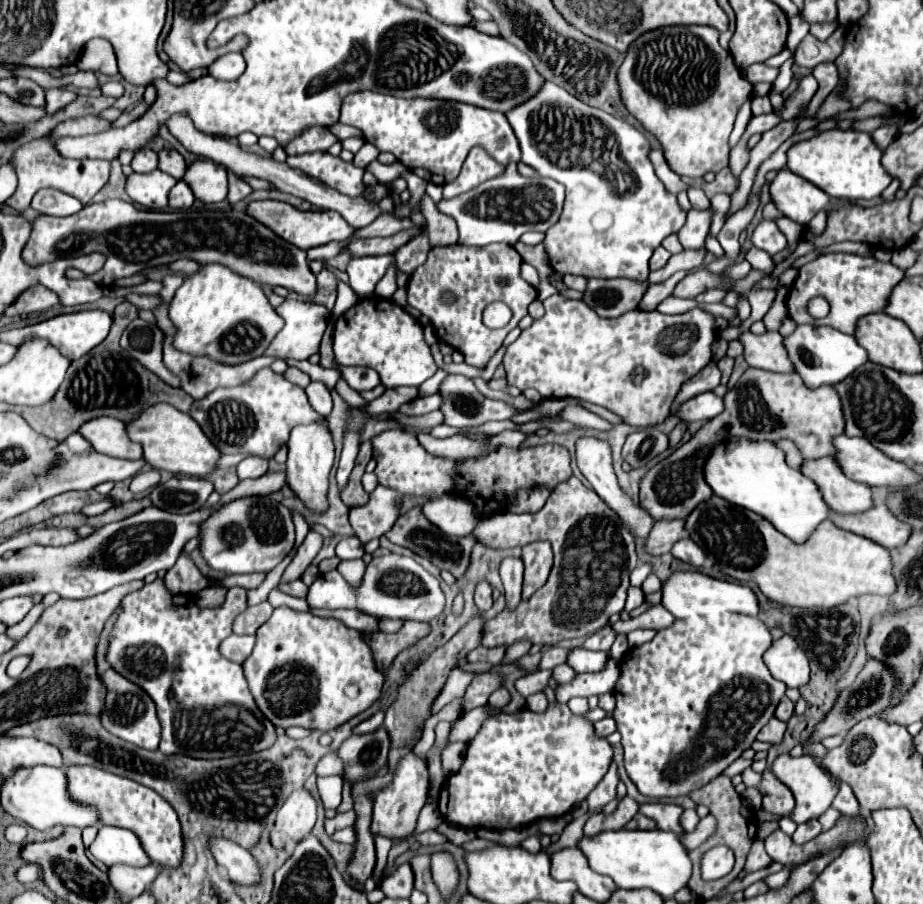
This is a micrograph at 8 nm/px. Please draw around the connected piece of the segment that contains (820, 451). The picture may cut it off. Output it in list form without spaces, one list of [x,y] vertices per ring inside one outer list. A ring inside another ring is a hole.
[[[750,367],[738,379],[736,387],[724,395],[724,409],[726,411],[722,411],[712,421],[708,421],[708,425],[704,425],[688,443],[684,443],[670,457],[666,457],[656,467],[652,467],[646,473],[646,477],[642,479],[642,483],[640,483],[640,505],[644,505],[644,511],[648,511],[648,515],[652,515],[654,521],[686,519],[698,503],[702,503],[704,499],[708,499],[712,495],[712,489],[708,487],[708,483],[704,483],[704,473],[702,473],[704,459],[710,455],[710,449],[714,445],[724,443],[732,435],[748,437],[748,439],[754,439],[754,441],[766,439],[766,441],[774,441],[774,443],[778,439],[790,439],[802,451],[804,459],[818,459],[818,457],[832,455],[834,453],[832,439],[836,435],[844,433],[842,405],[840,405],[840,397],[834,391],[834,387],[824,385],[824,387],[818,387],[818,389],[808,389],[796,373],[772,373],[772,371],[768,373],[764,369]]]

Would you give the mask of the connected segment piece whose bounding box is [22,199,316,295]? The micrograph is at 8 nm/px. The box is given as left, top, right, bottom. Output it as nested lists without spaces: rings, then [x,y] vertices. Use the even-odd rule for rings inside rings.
[[[110,199],[104,203],[92,203],[86,205],[82,211],[70,217],[50,217],[50,215],[40,215],[32,221],[32,235],[28,243],[24,245],[22,259],[30,265],[40,265],[40,263],[50,263],[56,259],[68,259],[68,257],[78,257],[78,255],[88,255],[100,251],[104,253],[106,265],[92,275],[92,281],[96,281],[100,287],[112,287],[116,279],[130,277],[134,273],[140,273],[150,267],[166,265],[176,259],[194,259],[200,265],[208,263],[220,263],[232,271],[238,271],[238,275],[244,275],[252,279],[254,283],[260,285],[282,285],[290,291],[302,293],[302,295],[312,295],[316,291],[316,277],[308,267],[306,253],[288,241],[280,239],[276,233],[272,233],[268,227],[252,219],[242,211],[242,205],[232,207],[232,209],[218,209],[218,211],[136,211],[132,203],[120,201],[120,199]]]

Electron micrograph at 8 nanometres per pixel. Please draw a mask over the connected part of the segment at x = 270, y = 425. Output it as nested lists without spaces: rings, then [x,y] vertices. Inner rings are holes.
[[[268,367],[260,369],[248,383],[242,383],[242,387],[218,387],[204,399],[194,401],[190,417],[222,455],[248,453],[262,459],[272,459],[276,451],[286,445],[292,427],[322,419],[322,415],[310,407],[302,387],[286,381]]]

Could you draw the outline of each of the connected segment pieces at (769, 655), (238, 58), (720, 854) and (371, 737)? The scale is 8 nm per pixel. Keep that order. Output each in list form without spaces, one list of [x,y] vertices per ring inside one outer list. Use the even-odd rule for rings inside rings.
[[[790,635],[772,641],[764,653],[764,663],[770,669],[772,677],[786,683],[788,687],[800,687],[808,683],[808,657]]]
[[[228,53],[220,59],[216,59],[208,67],[208,75],[212,75],[214,79],[220,79],[220,81],[234,81],[244,73],[244,69],[246,69],[244,57],[240,53]]]
[[[714,847],[702,857],[702,879],[724,877],[732,871],[734,863],[734,854],[728,847]]]
[[[378,729],[368,735],[352,735],[338,749],[338,757],[344,763],[342,779],[350,785],[372,779],[388,763],[390,737],[386,729]]]

